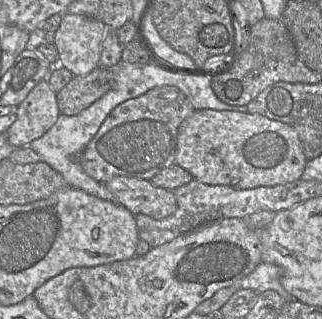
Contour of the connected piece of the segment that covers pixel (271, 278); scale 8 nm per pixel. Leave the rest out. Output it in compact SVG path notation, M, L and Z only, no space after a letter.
M261 262L251 274L240 281L240 288L251 289L259 294L273 290L286 301L296 300L282 287L280 283L281 275L282 269L279 266Z

